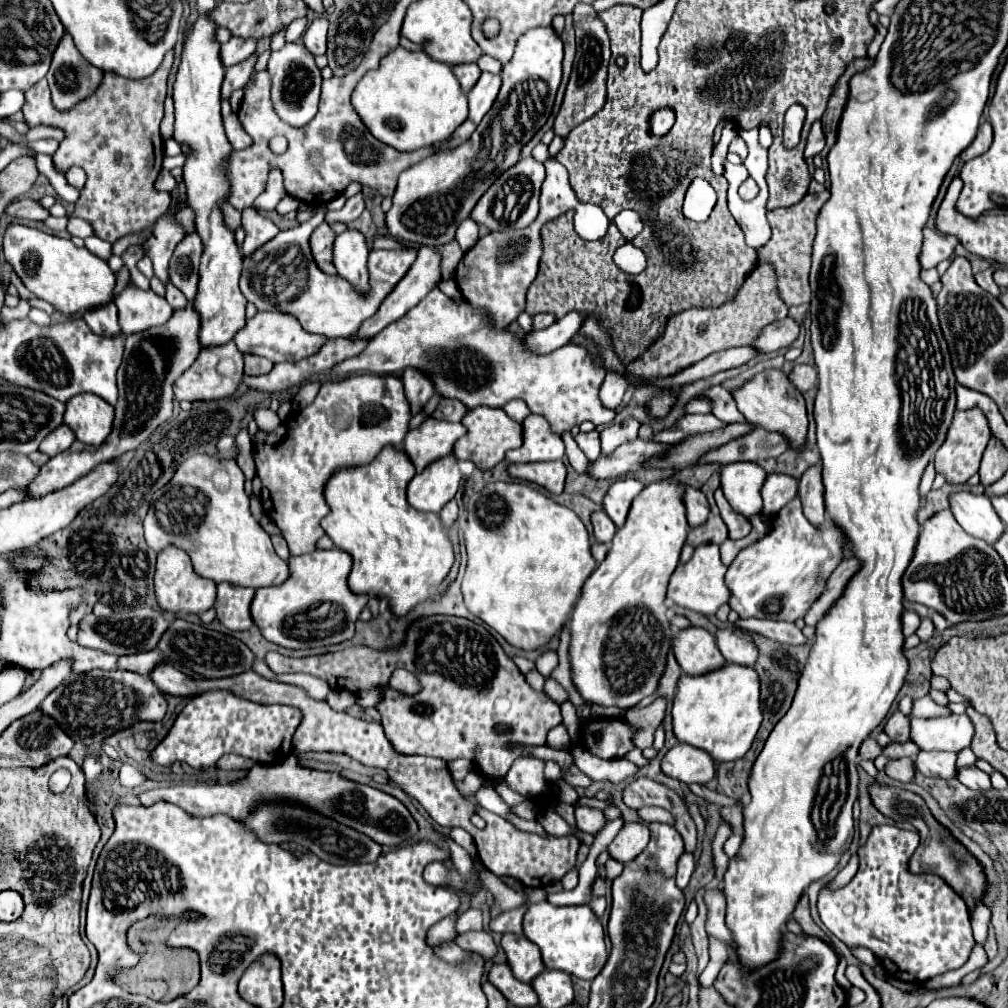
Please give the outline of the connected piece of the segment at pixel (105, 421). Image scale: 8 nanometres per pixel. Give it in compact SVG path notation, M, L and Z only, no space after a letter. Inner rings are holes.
M80 393L66 403L64 423L86 445L100 445L112 431L114 407L92 393Z

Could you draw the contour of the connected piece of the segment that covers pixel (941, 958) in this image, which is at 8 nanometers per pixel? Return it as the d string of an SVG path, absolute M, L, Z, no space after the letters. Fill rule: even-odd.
M890 825L872 827L864 847L858 849L860 869L854 879L838 891L822 889L818 897L818 913L822 923L848 947L868 947L878 959L888 977L906 983L922 983L946 971L962 967L974 947L970 913L964 899L938 875L912 875L908 871L908 859L916 851L920 835Z

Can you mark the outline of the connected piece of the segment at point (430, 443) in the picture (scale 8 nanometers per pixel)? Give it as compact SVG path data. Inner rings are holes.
M428 417L418 429L408 431L404 439L404 453L420 473L428 463L452 453L454 443L466 435L462 423L448 423Z

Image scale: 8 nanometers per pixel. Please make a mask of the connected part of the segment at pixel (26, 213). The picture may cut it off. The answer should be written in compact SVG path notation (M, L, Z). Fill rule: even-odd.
M22 199L22 201L14 201L8 205L6 209L8 215L12 217L22 217L22 219L34 219L34 221L44 221L46 217L50 217L48 209L44 209L38 201L34 199Z

